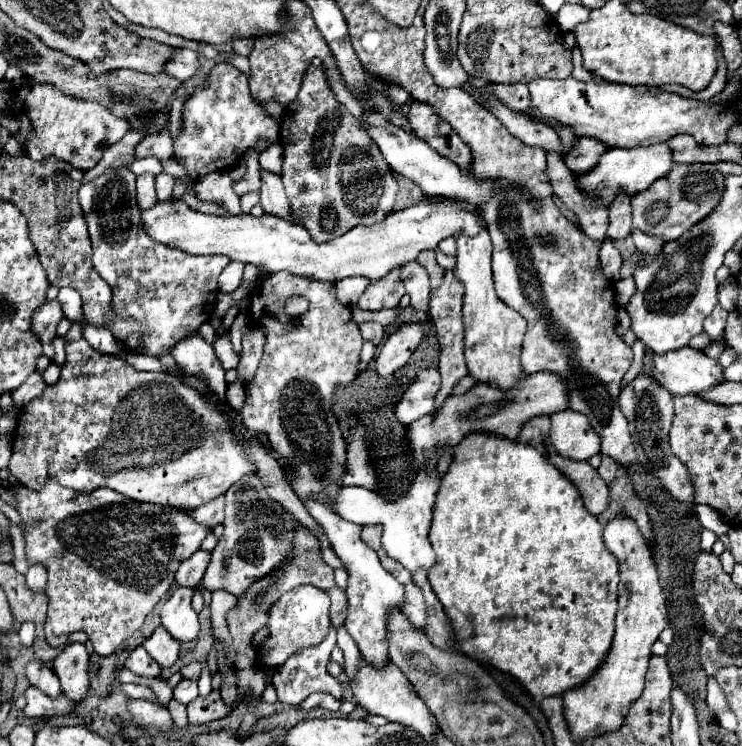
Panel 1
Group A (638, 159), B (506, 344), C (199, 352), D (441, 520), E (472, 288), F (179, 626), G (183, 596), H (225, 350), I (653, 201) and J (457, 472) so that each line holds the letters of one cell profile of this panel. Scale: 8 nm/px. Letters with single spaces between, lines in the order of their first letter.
A
B E
C
D J
F G
H
I

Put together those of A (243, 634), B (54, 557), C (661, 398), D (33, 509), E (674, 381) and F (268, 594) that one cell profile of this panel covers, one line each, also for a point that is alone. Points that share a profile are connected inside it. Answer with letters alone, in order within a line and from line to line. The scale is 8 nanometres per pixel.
A F
B D
C
E

